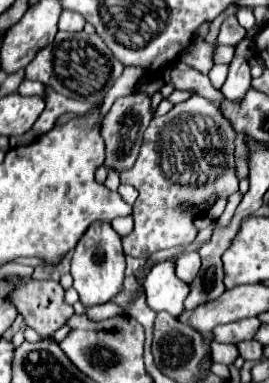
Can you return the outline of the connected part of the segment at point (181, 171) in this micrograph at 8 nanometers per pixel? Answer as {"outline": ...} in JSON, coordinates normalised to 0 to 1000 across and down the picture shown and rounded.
{"outline":[[[706,253],[677,269],[654,269],[617,300],[572,305],[535,342],[535,368],[506,415],[506,431],[491,441],[461,441],[446,452],[446,473],[476,478],[513,493],[513,520],[498,530],[498,603],[454,624],[461,661],[491,671],[550,676],[580,655],[639,650],[669,640],[699,640],[729,619],[729,598],[714,593],[721,556],[684,556],[662,546],[669,530],[699,535],[751,535],[766,514],[848,514],[885,499],[885,467],[870,457],[870,358],[877,342],[862,326],[825,305],[825,295],[758,253]]]}

